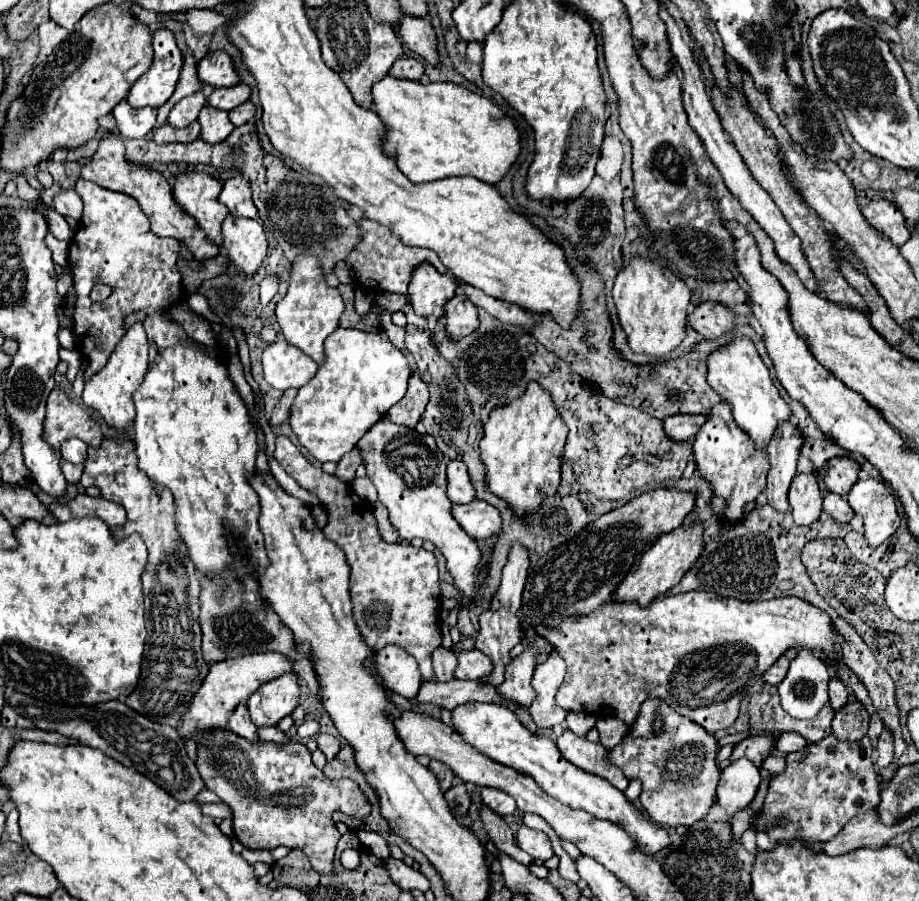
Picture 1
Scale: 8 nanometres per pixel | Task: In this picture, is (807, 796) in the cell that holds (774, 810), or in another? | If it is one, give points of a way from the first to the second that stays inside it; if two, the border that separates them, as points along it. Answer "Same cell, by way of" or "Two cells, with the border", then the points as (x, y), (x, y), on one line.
Same cell, by way of (792, 804)

